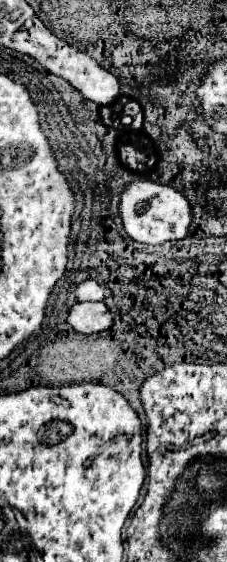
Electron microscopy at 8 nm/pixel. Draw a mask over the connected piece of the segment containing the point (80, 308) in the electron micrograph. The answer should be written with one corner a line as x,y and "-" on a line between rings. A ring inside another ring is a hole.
98,301
98,303
76,303
70,309
68,323
78,331
78,333
100,333
112,327
114,317
108,311
108,307

